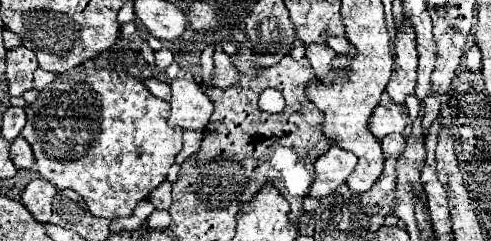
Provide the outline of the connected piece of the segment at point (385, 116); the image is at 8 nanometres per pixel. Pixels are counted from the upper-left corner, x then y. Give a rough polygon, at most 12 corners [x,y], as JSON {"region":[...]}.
{"region":[[384,92],[370,118],[370,130],[380,140],[402,134],[406,106]]}

